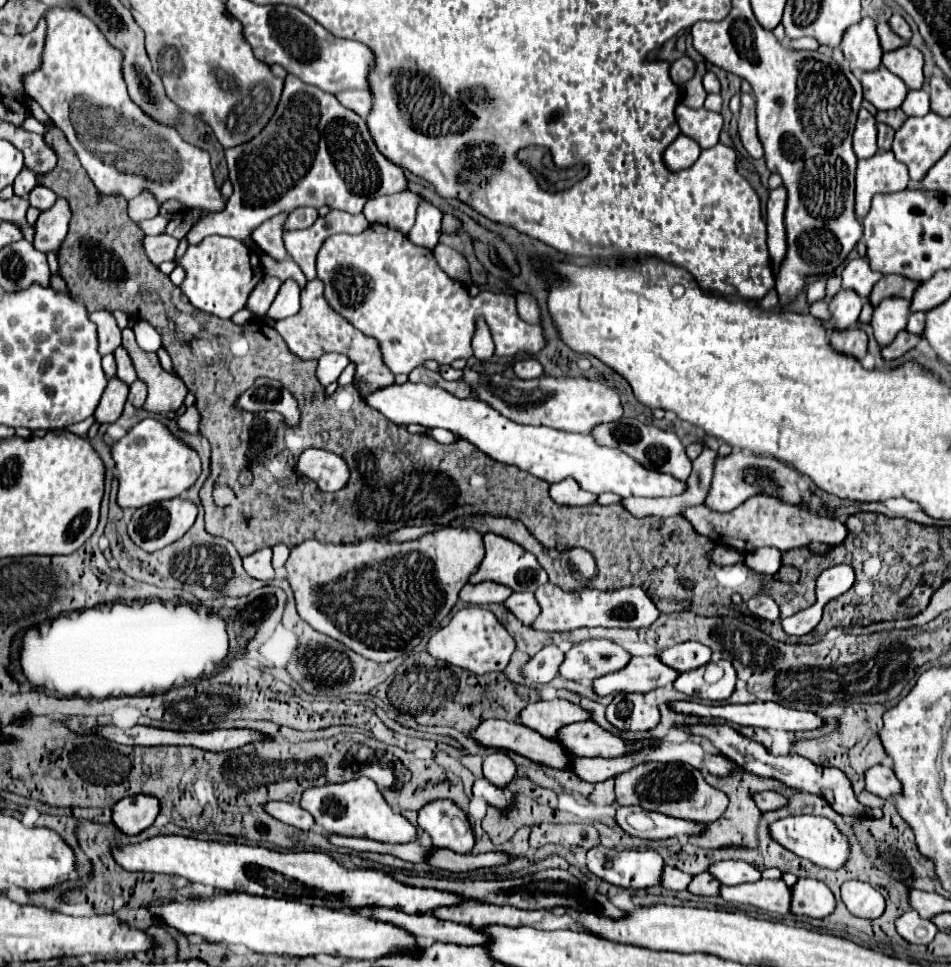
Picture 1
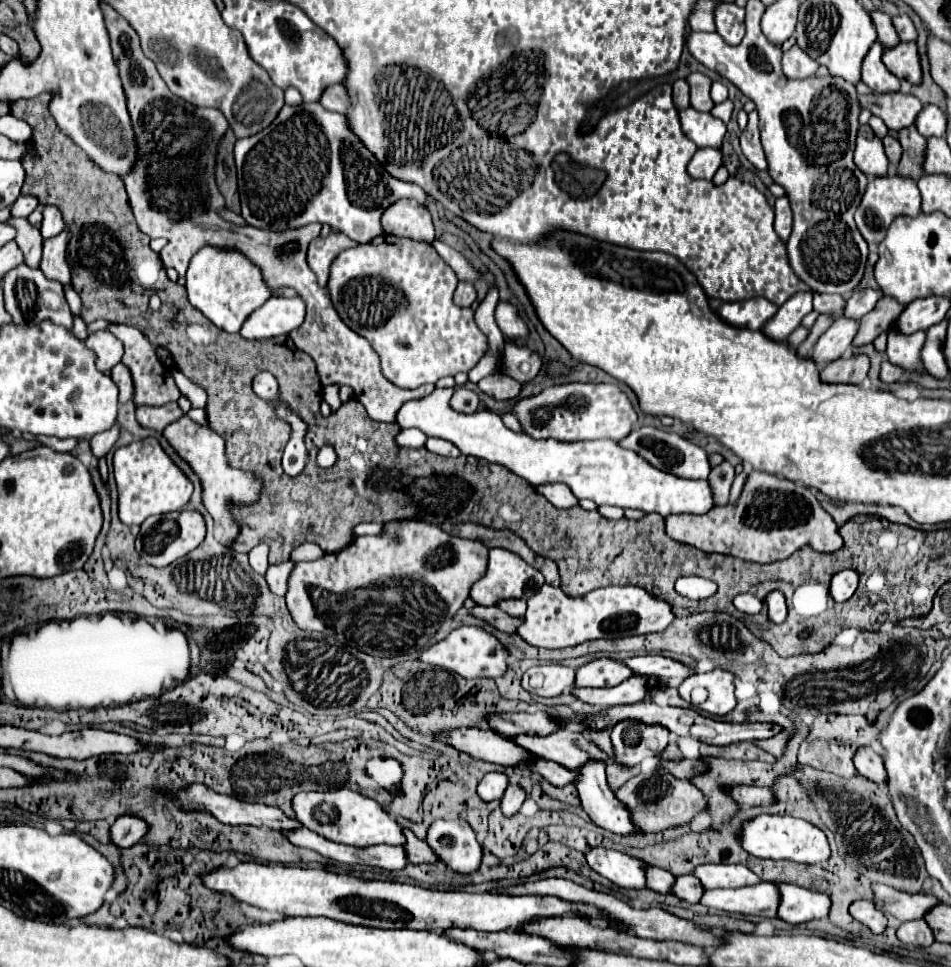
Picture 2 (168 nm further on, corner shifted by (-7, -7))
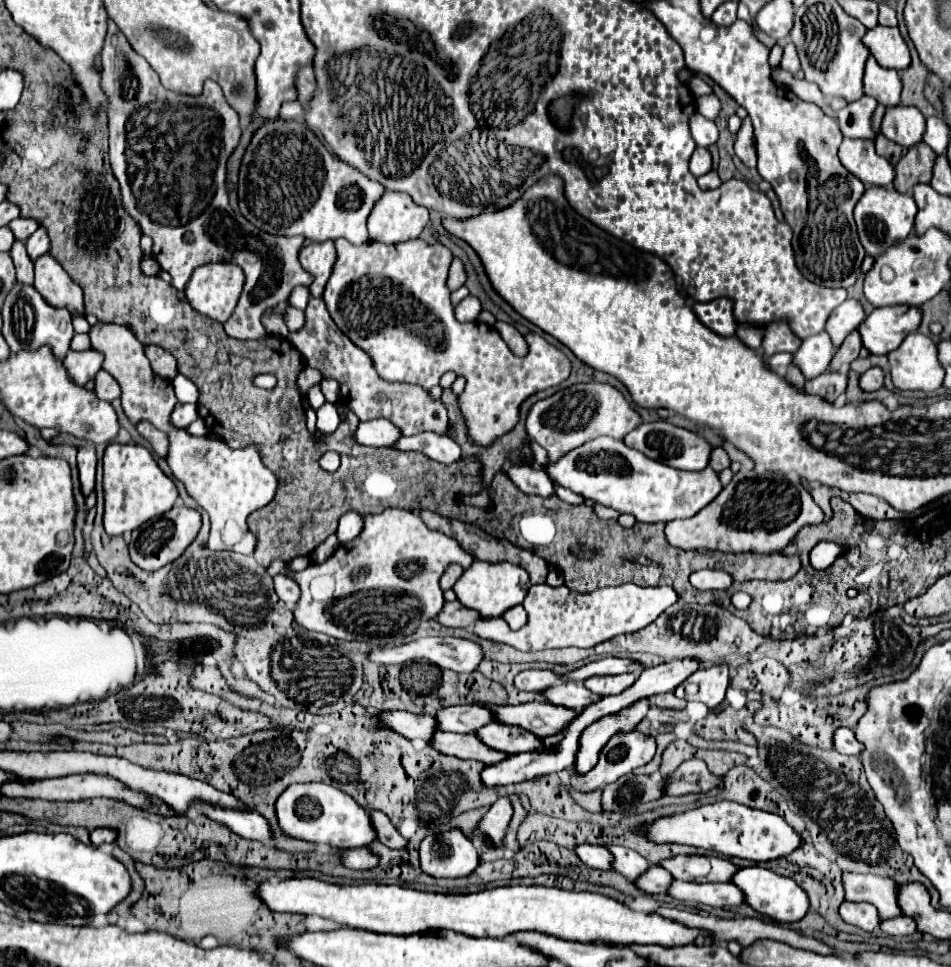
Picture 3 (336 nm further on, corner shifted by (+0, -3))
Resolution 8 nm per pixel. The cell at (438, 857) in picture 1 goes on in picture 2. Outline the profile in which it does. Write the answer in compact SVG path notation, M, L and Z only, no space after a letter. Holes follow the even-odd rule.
M405 829L405 837L407 837L405 849L407 849L411 863L415 863L415 865L421 865L421 863L435 865L435 863L439 863L439 857L435 855L435 851L425 841L419 841L409 829Z

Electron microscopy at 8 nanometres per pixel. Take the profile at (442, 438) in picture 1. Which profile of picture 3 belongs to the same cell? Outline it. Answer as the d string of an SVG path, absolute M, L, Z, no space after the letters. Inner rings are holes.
M418 433L412 437L400 437L394 445L400 451L422 451L430 459L450 465L460 461L460 447L450 437L436 437L434 433Z

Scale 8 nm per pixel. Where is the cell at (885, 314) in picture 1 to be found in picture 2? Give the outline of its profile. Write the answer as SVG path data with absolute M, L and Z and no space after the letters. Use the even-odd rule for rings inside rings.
M891 329L887 331L887 357L893 365L899 365L903 369L917 369L921 357L919 357L919 349L923 347L923 337L925 331L915 331L911 335L903 335L899 333L899 329Z

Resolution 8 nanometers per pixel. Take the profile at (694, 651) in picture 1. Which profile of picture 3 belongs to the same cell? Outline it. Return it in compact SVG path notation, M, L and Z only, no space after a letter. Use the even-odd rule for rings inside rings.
M604 657L600 661L592 661L582 665L580 669L574 669L566 675L562 675L562 681L574 681L574 683L584 683L588 677L602 677L602 675L620 675L620 673L634 673L640 671L642 667L630 659L620 659L620 657Z

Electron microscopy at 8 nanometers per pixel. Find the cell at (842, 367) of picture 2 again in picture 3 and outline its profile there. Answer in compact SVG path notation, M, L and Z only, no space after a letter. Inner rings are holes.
M824 373L820 377L814 377L812 381L806 381L804 391L808 395L818 395L824 397L828 403L838 403L840 395L844 393L848 383L848 375L846 373Z

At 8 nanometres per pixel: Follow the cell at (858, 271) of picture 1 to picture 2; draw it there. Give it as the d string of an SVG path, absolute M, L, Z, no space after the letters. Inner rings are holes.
M859 289L859 291L853 291L851 297L847 299L845 315L861 319L865 313L869 313L875 307L875 303L881 297L883 297L881 289Z

